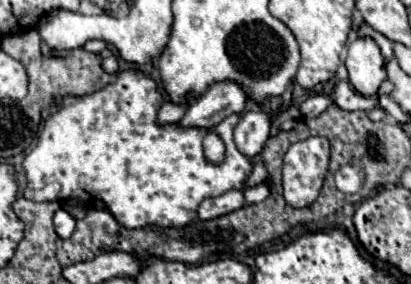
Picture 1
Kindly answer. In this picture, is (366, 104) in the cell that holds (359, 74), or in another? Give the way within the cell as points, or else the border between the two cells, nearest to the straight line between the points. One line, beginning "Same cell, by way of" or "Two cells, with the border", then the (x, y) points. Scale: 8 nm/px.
Two cells, with the border (343, 61), (348, 71), (349, 83), (358, 94), (366, 98), (378, 95)

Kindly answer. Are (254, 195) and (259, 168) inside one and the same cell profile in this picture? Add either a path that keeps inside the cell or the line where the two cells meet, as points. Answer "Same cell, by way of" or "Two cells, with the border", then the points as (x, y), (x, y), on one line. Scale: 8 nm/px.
Two cells, with the border (246, 188), (254, 187), (255, 185), (259, 185), (259, 183), (265, 182)

